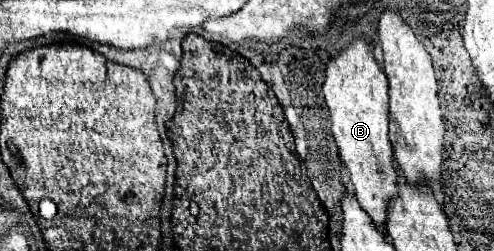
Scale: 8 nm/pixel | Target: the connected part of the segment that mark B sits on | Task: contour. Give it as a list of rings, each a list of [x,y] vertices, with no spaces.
[[[362,38],[354,40],[344,52],[338,54],[338,58],[328,62],[322,92],[324,92],[328,110],[330,110],[332,134],[338,144],[338,154],[350,172],[352,186],[356,188],[356,200],[374,220],[376,228],[384,230],[386,220],[388,220],[388,206],[398,194],[396,190],[398,188],[398,176],[396,176],[398,166],[394,162],[394,150],[388,140],[388,80],[386,80],[386,74],[380,70],[370,46]]]

